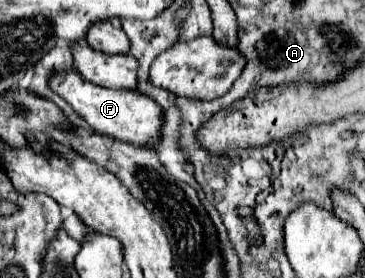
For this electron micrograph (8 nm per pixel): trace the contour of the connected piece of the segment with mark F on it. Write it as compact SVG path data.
M56 71L50 75L48 85L54 93L64 97L72 105L72 109L98 133L110 135L114 139L120 139L132 145L144 145L144 143L152 145L160 137L162 109L154 99L146 95L140 95L130 89L106 89L106 87L88 83L76 71Z

